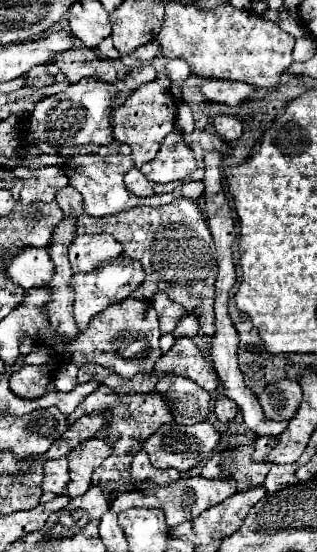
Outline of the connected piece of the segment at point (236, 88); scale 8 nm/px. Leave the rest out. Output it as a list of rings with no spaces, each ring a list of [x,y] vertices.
[[[205,79],[203,83],[203,95],[207,101],[223,103],[223,105],[241,105],[249,99],[249,95],[255,91],[253,85],[245,83],[233,83],[233,81],[217,81],[217,79]]]

